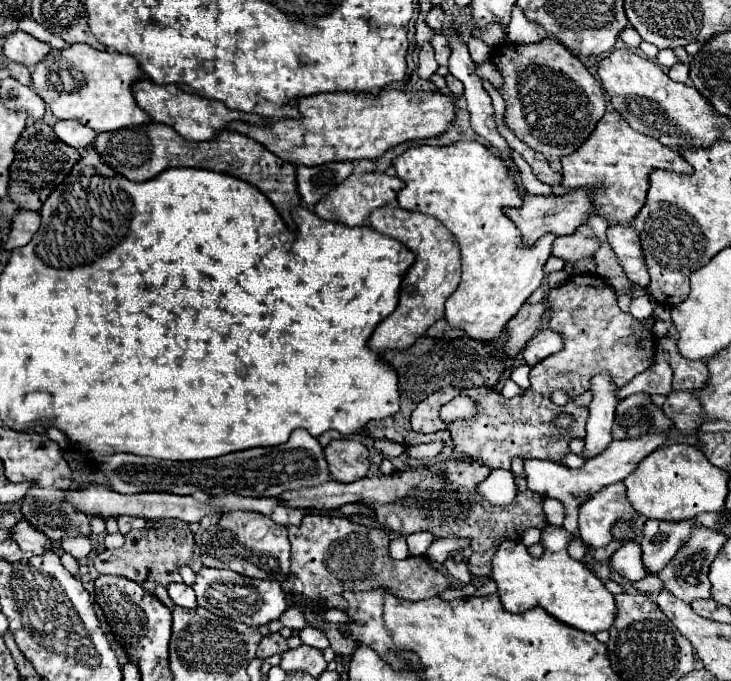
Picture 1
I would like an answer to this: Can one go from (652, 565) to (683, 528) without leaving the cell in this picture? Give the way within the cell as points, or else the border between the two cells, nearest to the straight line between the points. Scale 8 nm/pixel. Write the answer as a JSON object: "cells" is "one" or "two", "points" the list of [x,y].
{"cells":"one","points":[[669,547]]}

